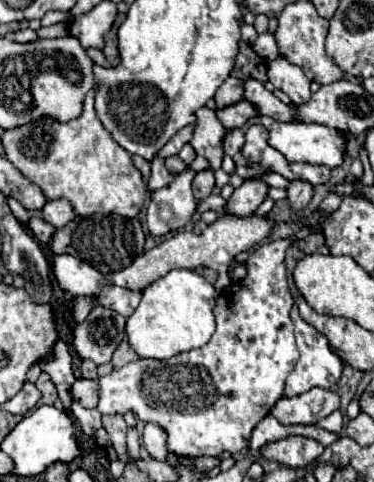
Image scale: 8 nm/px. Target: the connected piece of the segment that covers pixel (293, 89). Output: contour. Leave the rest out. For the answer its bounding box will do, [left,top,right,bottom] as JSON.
[267,57,311,103]

